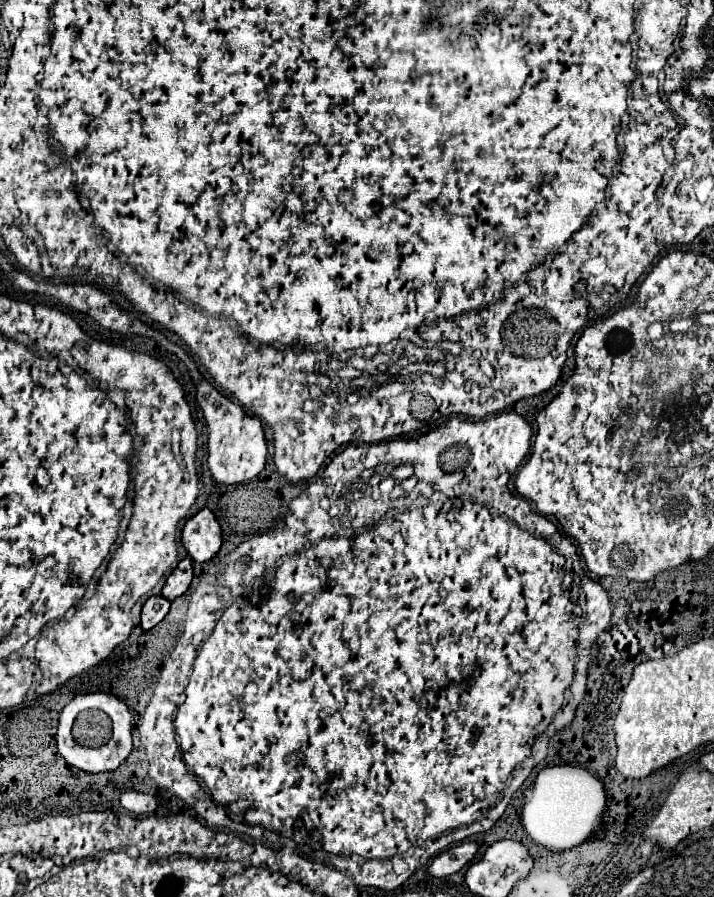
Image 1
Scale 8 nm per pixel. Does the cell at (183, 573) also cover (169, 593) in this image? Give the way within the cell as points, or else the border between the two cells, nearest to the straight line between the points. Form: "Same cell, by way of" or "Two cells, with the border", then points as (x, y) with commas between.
Same cell, by way of (175, 583)

